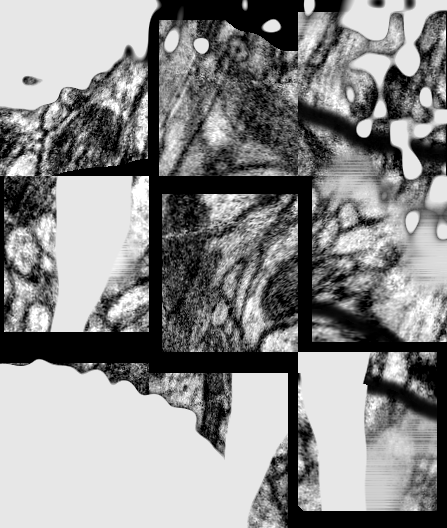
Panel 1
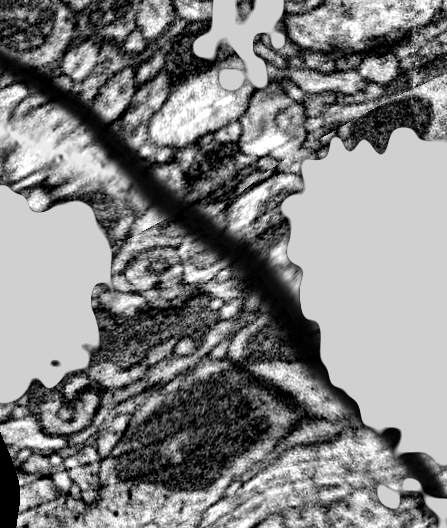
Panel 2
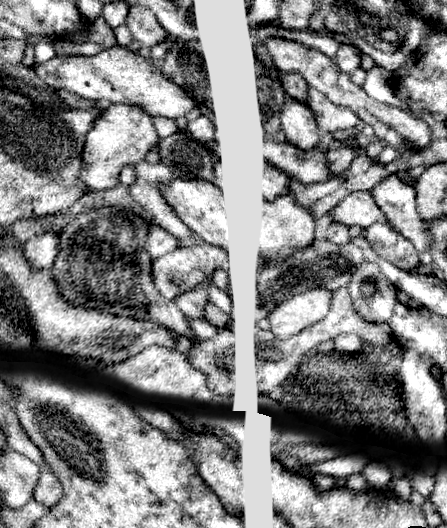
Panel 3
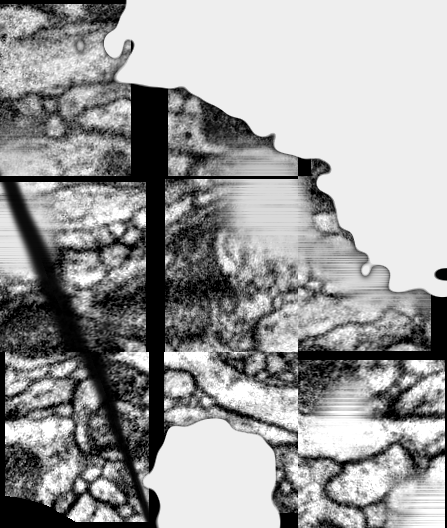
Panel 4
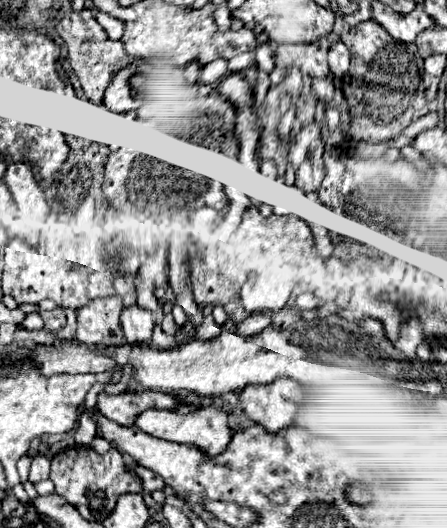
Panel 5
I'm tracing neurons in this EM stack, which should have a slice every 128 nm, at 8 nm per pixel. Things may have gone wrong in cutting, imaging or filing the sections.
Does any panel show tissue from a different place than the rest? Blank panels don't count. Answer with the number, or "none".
5

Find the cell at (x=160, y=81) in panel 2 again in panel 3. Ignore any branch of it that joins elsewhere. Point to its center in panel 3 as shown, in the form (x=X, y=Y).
(x=297, y=122)

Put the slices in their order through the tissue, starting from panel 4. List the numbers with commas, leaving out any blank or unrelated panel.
4, 2, 1, 3

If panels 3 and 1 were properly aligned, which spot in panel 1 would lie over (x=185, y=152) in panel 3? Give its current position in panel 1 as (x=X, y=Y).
(x=26, y=199)

